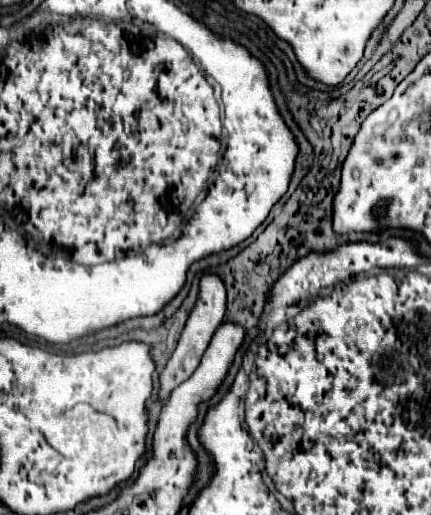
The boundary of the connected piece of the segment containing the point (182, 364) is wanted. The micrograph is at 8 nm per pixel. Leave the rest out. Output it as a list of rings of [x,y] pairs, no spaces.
[[[204,276],[202,282],[200,282],[200,294],[198,294],[198,302],[196,302],[196,308],[192,310],[188,322],[186,322],[186,328],[178,340],[178,346],[174,350],[174,354],[170,356],[166,368],[160,372],[160,392],[158,392],[158,398],[160,400],[166,400],[172,390],[182,384],[182,380],[190,378],[194,368],[198,368],[214,332],[218,330],[218,326],[222,324],[222,318],[224,318],[224,310],[226,310],[226,290],[224,290],[224,284],[218,276]]]

